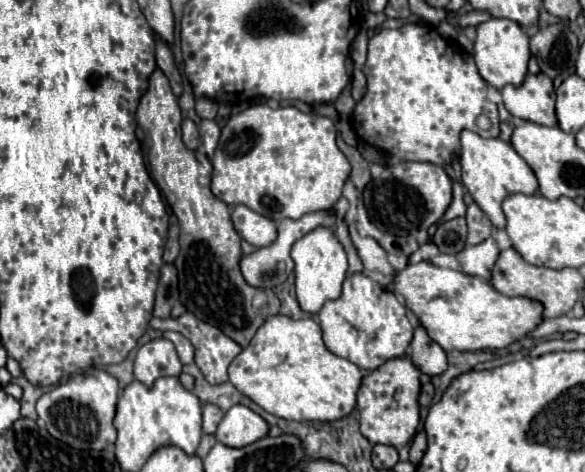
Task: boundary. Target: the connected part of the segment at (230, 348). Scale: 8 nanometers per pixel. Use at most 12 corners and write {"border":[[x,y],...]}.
{"border":[[152,318],[156,330],[184,334],[210,384],[228,380],[242,348],[220,328],[196,320]]}

